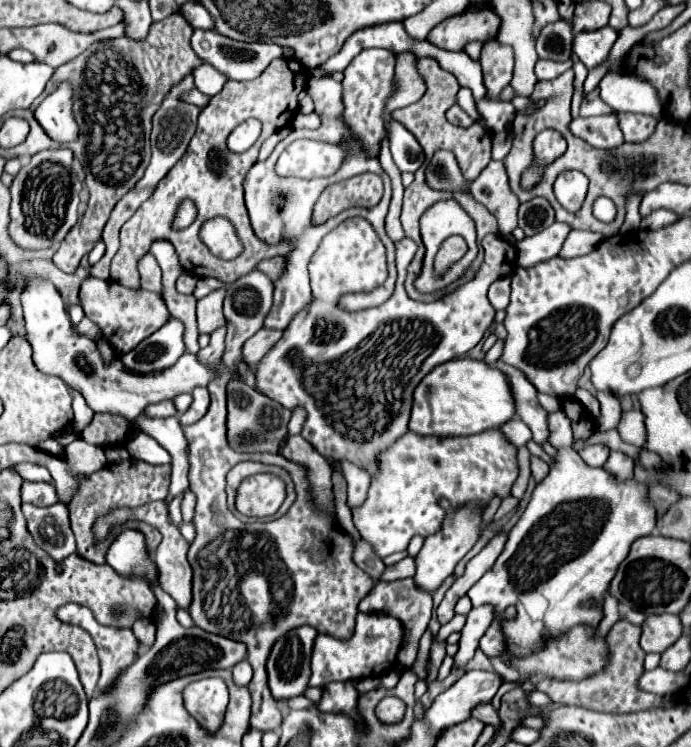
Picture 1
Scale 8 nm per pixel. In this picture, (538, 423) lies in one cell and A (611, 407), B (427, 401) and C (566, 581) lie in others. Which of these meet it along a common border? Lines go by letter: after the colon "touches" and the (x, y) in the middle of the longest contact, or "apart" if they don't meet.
A: apart
B: touches (508, 387)
C: touches (547, 427)

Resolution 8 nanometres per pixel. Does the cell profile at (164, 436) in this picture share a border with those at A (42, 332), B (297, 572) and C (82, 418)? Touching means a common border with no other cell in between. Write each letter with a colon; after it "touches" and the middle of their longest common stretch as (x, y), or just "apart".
A: touches (136, 416)
B: touches (186, 455)
C: apart

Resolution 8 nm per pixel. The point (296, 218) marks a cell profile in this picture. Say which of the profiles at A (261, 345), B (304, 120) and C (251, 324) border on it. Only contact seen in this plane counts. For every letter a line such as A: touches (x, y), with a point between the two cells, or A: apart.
A: touches (272, 328)
B: touches (308, 128)
C: touches (271, 303)

